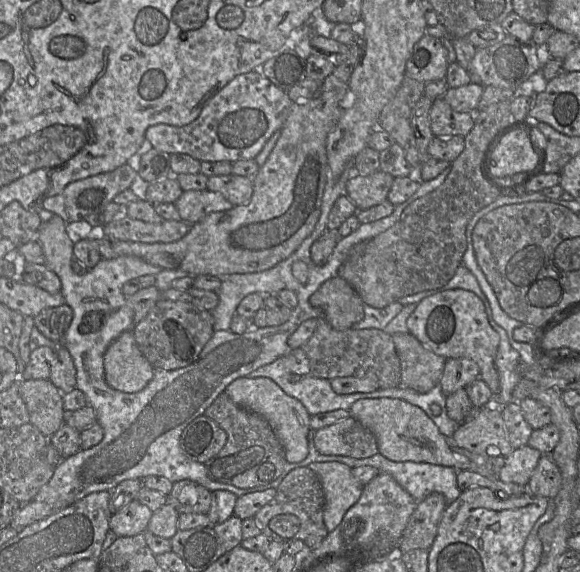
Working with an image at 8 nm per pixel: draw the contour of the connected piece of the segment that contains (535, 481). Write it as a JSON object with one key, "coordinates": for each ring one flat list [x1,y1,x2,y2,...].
{"coordinates":[[541,455,526,489,535,495,554,499,562,486,562,474,551,455]]}

